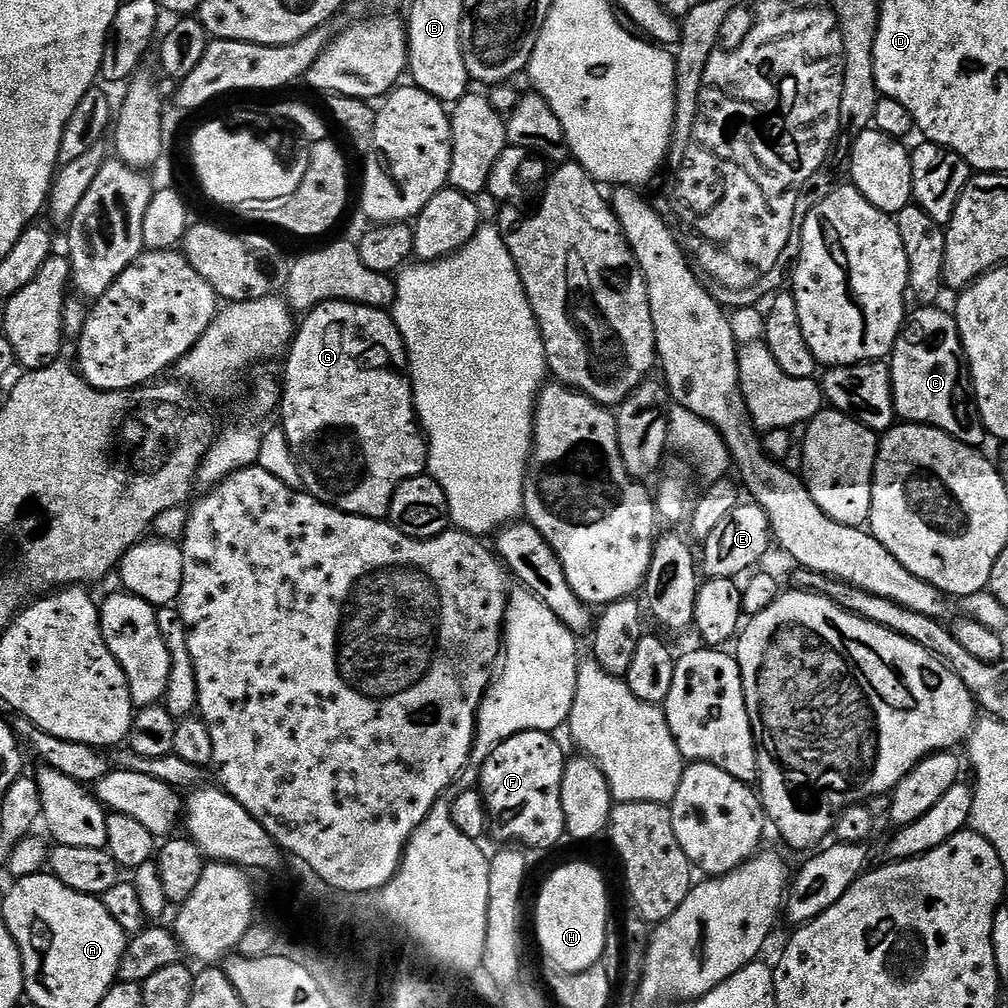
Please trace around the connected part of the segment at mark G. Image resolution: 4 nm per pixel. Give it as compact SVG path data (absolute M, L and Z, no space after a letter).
M327 300L324 304L312 309L303 317L304 322L299 323L295 331L294 339L287 349L288 370L282 378L282 399L278 409L278 416L284 419L284 433L286 440L304 440L304 436L312 436L316 428L324 428L324 424L352 424L360 436L364 436L364 448L368 448L368 480L344 500L344 512L351 516L365 516L371 520L384 520L388 515L388 507L392 501L392 496L398 490L398 486L404 480L409 480L415 476L425 475L428 467L428 454L426 451L426 437L416 419L416 407L412 401L412 382L409 376L408 353L404 351L404 339L400 337L400 331L395 320L383 308L372 308L369 304L351 304L348 300Z

